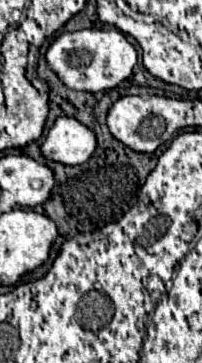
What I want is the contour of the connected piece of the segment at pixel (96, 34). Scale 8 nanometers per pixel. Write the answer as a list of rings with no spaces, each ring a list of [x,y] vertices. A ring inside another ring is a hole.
[[[82,29],[60,33],[46,49],[46,63],[58,75],[58,79],[70,89],[88,93],[114,89],[118,83],[132,75],[136,61],[136,49],[118,29]]]

